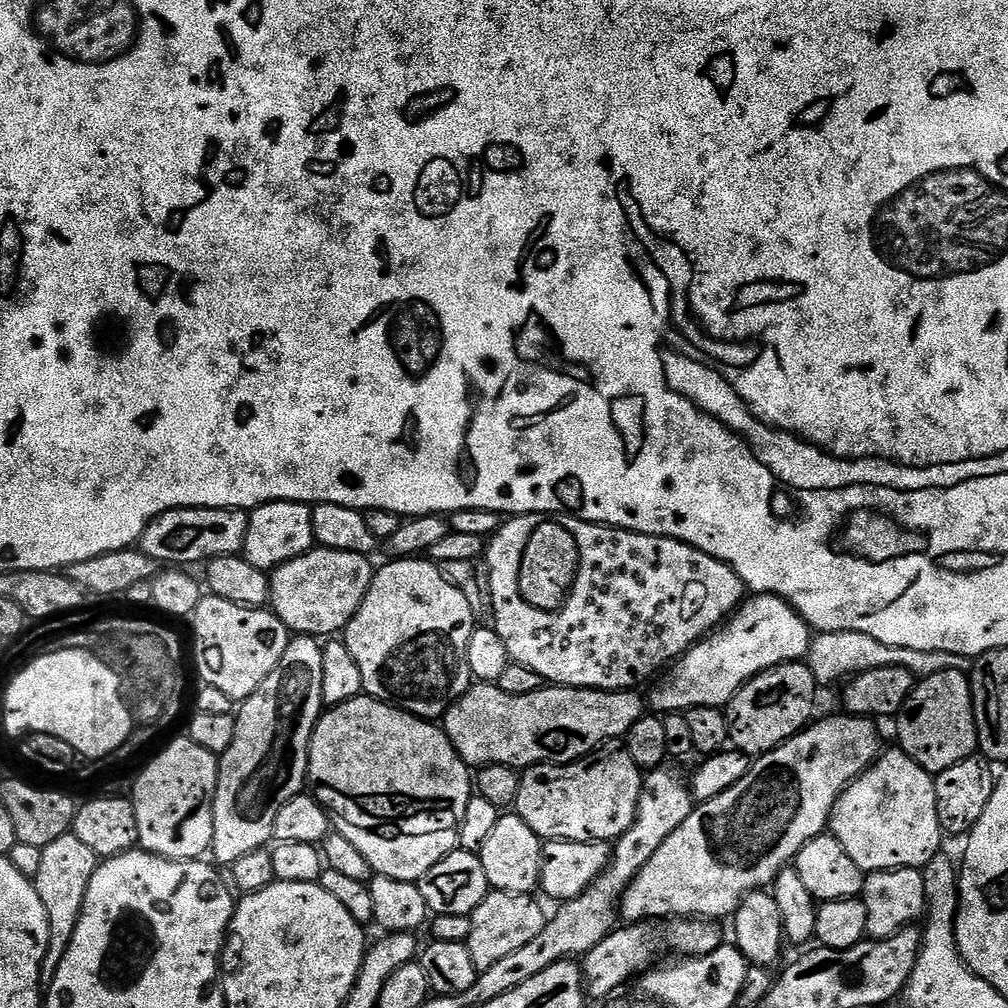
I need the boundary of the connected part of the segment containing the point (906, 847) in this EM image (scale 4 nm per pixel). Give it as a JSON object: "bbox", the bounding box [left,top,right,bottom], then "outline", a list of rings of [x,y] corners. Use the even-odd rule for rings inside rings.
{"bbox":[830,750,942,873],"outline":[[[895,750],[879,757],[863,774],[856,777],[832,807],[830,832],[844,847],[846,854],[865,873],[887,868],[920,868],[941,851],[942,829],[936,809],[936,786],[933,777],[907,752]]]}

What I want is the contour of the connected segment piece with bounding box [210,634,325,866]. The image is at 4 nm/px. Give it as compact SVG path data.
M297 635L289 639L279 666L239 705L232 745L219 757L216 796L212 800L214 838L210 849L211 855L216 855L217 865L230 866L240 858L246 858L246 854L261 851L267 845L264 843L273 839L274 818L278 818L278 810L282 810L290 798L305 791L308 779L308 744L324 707L321 645L313 637Z

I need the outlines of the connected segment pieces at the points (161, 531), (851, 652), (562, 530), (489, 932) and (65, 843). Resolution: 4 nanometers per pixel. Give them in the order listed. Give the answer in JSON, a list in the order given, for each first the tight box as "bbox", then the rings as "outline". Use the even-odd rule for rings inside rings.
[{"bbox":[138,508,249,566],"outline":[[[175,508],[154,517],[138,541],[139,551],[145,552],[160,566],[188,566],[216,559],[217,556],[235,556],[244,547],[248,533],[249,513],[239,508]]]},{"bbox":[806,632,969,688],"outline":[[[823,632],[819,633],[809,643],[809,652],[806,657],[806,663],[811,670],[811,674],[816,680],[819,687],[824,688],[835,682],[836,679],[845,679],[848,675],[852,676],[861,672],[866,672],[870,669],[902,667],[910,669],[914,676],[923,678],[925,676],[932,676],[934,673],[945,671],[967,671],[969,669],[969,661],[965,656],[951,655],[949,652],[924,652],[910,650],[909,648],[894,648],[888,647],[884,643],[878,642],[869,635],[862,634],[861,632]]]},{"bbox":[516,514,580,616],"outline":[[[536,514],[526,542],[520,552],[516,584],[518,598],[524,606],[544,616],[560,616],[566,612],[580,578],[580,544],[572,532],[560,521],[548,514]]]},{"bbox":[466,890,549,973],"outline":[[[492,890],[476,907],[470,917],[472,929],[466,943],[470,950],[470,958],[474,958],[477,973],[490,970],[494,962],[506,958],[506,954],[514,954],[514,950],[526,946],[530,938],[538,938],[538,934],[542,934],[542,930],[548,925],[549,913],[544,912],[543,906],[535,900],[536,898],[532,894]]]},{"bbox":[35,830,98,986],"outline":[[[69,830],[62,838],[54,838],[50,846],[42,848],[41,869],[35,878],[38,898],[42,898],[42,906],[46,906],[46,918],[50,922],[52,937],[46,950],[46,958],[42,962],[40,983],[47,986],[52,983],[54,974],[70,946],[70,938],[78,926],[78,918],[82,914],[82,902],[86,898],[86,886],[90,886],[90,878],[94,878],[98,858],[90,846],[84,845],[82,838]]]}]

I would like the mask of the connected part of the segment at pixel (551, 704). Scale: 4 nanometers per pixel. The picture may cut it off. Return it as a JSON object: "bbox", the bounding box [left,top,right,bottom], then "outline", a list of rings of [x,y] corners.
{"bbox":[442,682,646,766],"outline":[[[480,682],[449,707],[442,717],[442,727],[452,747],[469,766],[571,764],[587,757],[587,752],[603,740],[627,737],[646,712],[636,694],[632,690],[544,686],[528,696],[511,696],[498,686]]]}

